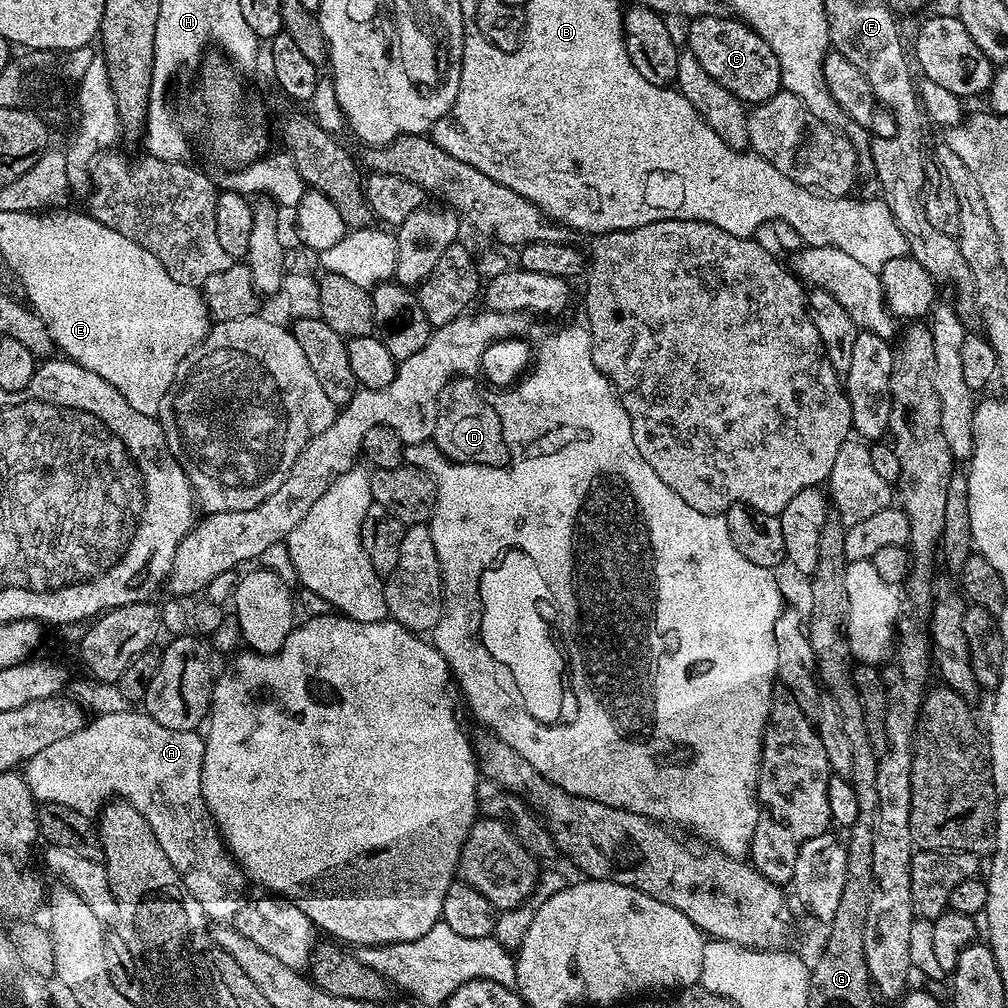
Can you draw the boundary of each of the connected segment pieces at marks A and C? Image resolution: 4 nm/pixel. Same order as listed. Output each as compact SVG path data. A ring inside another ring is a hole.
M143 710L102 713L92 719L89 719L84 727L78 729L74 734L70 734L66 738L54 742L51 746L46 746L46 750L42 750L39 754L34 754L34 758L30 758L23 765L22 775L24 781L30 786L32 797L34 797L36 801L46 804L70 806L87 817L91 817L109 798L119 798L132 804L134 810L138 810L146 818L146 822L150 822L150 830L154 830L158 842L162 846L162 850L166 850L166 858L170 858L174 870L178 870L178 874L182 878L184 892L187 893L191 899L200 903L205 917L207 917L211 923L213 920L213 925L238 930L238 934L242 934L242 938L250 938L250 942L254 942L254 946L262 946L262 950L266 950L266 954L271 954L272 957L278 958L278 962L283 962L288 968L295 968L297 970L307 969L312 960L312 953L318 945L318 938L316 938L316 936L318 937L318 932L313 925L312 919L309 918L307 911L305 911L303 907L292 908L293 901L291 899L281 898L275 894L263 894L264 896L259 896L256 892L239 892L238 889L231 888L231 886L224 881L224 856L226 860L226 852L222 847L222 841L217 833L216 826L212 823L212 815L206 806L204 795L202 794L202 758L204 757L203 735L201 735L199 731L187 732L186 730L166 730L166 726L158 726L158 722L154 722L154 718L150 718L147 712Z
M727 14L697 16L688 28L691 55L719 84L733 92L745 105L764 104L782 91L778 58L752 25L740 18L731 20Z

